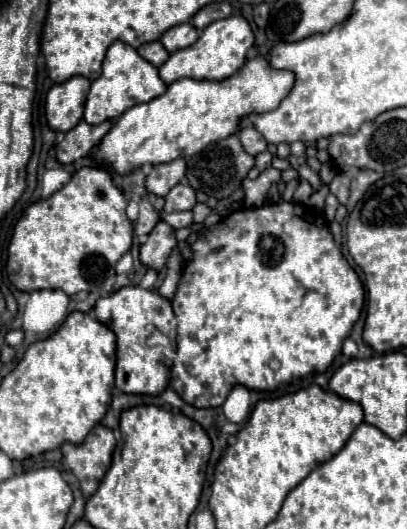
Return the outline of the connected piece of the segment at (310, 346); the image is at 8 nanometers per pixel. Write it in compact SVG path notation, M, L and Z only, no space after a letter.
M271 203L271 205L263 205L255 209L237 209L229 213L227 217L223 217L211 231L207 231L201 239L193 243L193 259L185 262L175 299L171 301L175 317L177 317L177 359L171 369L171 387L185 403L197 409L211 409L211 407L221 407L225 403L225 397L231 393L235 385L245 385L247 389L253 389L253 391L273 391L277 389L277 385L289 383L309 373L325 373L331 367L337 353L341 351L343 341L349 337L351 327L359 319L363 303L365 303L363 285L357 273L345 261L339 247L335 245L327 229L327 223L323 217L319 217L319 213L307 211L303 205L295 205L295 203L281 203L281 205Z

